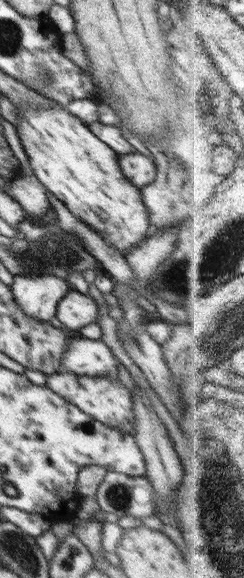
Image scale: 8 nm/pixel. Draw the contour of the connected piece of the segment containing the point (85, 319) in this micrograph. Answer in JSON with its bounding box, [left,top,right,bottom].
[56,289,98,333]

